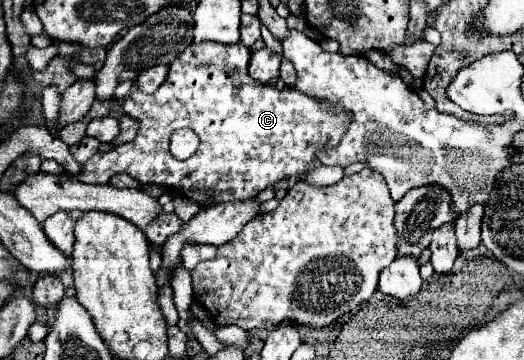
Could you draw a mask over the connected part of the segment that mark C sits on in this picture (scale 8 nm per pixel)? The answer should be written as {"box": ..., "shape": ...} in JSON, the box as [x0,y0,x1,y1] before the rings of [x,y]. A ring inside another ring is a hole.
{"box":[68,41,352,207],"shape":[[[206,41],[206,45],[190,45],[190,49],[180,53],[170,63],[168,79],[162,89],[158,89],[158,93],[148,95],[142,91],[130,91],[130,95],[124,99],[122,109],[128,109],[128,115],[140,121],[140,131],[136,139],[126,145],[114,147],[110,153],[96,153],[84,163],[80,173],[68,177],[80,183],[106,185],[114,175],[124,171],[140,183],[144,181],[176,187],[202,207],[224,201],[244,201],[246,197],[254,197],[266,187],[276,185],[286,177],[302,177],[314,167],[320,151],[330,151],[338,147],[352,117],[350,113],[344,113],[338,105],[334,109],[332,103],[314,99],[294,87],[276,89],[274,85],[250,79],[246,73],[248,59],[250,49],[240,43],[210,45]],[[184,127],[194,129],[194,133],[200,137],[200,147],[198,153],[194,153],[190,159],[178,161],[170,153],[168,143],[172,133]]]}

